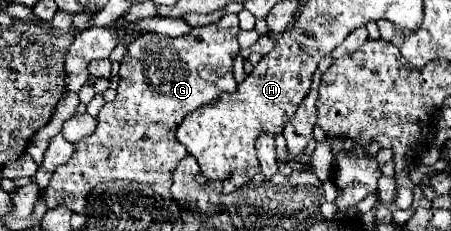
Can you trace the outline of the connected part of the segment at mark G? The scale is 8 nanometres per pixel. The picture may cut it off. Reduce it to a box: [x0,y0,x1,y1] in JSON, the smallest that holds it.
[42,16,240,212]

